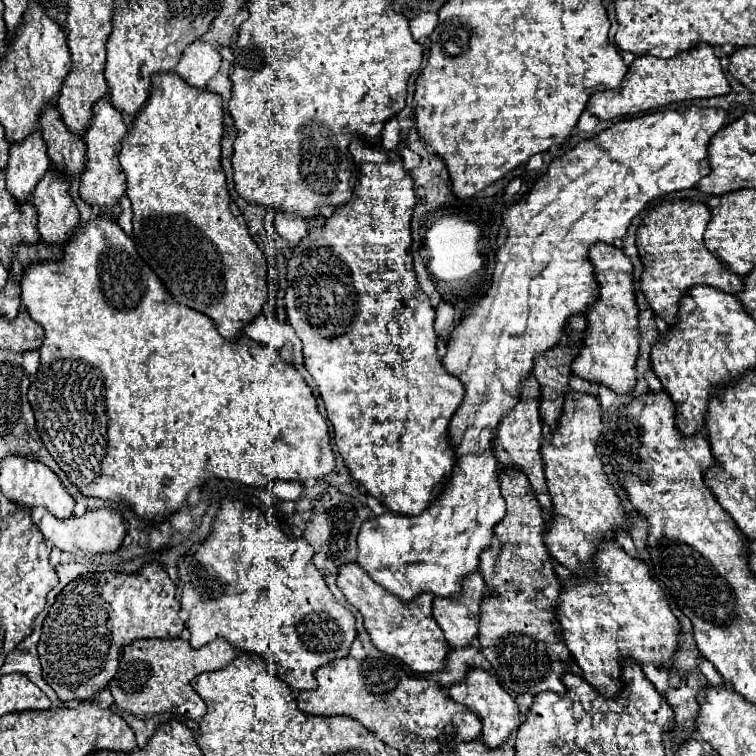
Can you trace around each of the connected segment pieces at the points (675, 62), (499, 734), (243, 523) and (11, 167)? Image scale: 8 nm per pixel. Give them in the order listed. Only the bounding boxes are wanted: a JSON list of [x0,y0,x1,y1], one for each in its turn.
[[587,45,731,121],[449,669,521,749],[179,501,357,689],[7,133,49,203]]

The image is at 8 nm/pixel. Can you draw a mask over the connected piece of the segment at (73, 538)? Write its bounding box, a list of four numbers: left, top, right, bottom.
[39,509,125,557]

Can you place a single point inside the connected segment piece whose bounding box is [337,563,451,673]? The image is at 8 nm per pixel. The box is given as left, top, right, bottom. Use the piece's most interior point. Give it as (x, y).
(407, 631)

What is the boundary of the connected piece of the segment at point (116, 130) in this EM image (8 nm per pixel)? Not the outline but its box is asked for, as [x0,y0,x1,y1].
[79,97,127,211]

